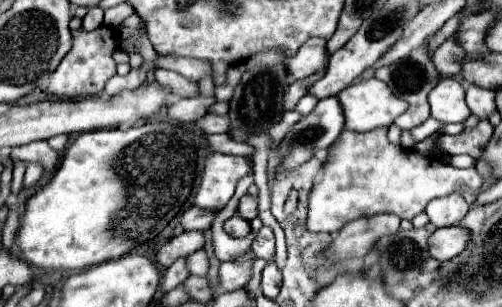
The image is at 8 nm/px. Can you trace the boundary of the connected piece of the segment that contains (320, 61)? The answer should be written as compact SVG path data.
M312 38L306 44L300 46L300 52L296 52L296 56L286 60L286 72L290 76L290 80L302 80L310 74L314 74L316 70L324 68L326 64L326 42L320 38Z

